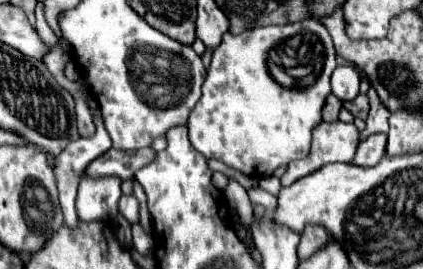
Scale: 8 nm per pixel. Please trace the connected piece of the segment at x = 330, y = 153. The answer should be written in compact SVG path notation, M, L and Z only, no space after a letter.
M319 122L315 128L313 128L313 142L311 142L311 152L301 158L301 160L293 160L289 166L287 166L287 172L281 176L281 186L291 186L295 180L319 170L321 166L325 164L331 164L331 162L351 162L353 156L355 156L355 150L357 150L357 144L359 144L359 132L353 124L345 124L345 122Z

